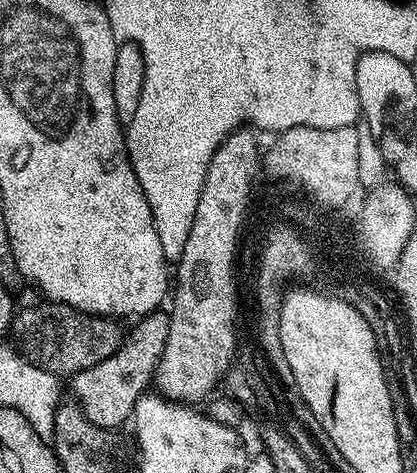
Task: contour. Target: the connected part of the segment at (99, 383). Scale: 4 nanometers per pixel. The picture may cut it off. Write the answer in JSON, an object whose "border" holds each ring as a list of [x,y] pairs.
{"border":[[[153,312],[145,314],[139,319],[140,322],[125,337],[124,343],[114,352],[114,356],[106,356],[102,364],[94,364],[94,368],[86,368],[82,372],[72,375],[70,385],[72,385],[71,397],[76,405],[82,408],[82,412],[91,420],[94,425],[103,430],[115,431],[115,426],[120,426],[124,421],[133,417],[138,400],[144,397],[146,391],[153,385],[156,369],[162,360],[162,352],[166,348],[166,336],[170,336],[169,315],[164,312]]]}

